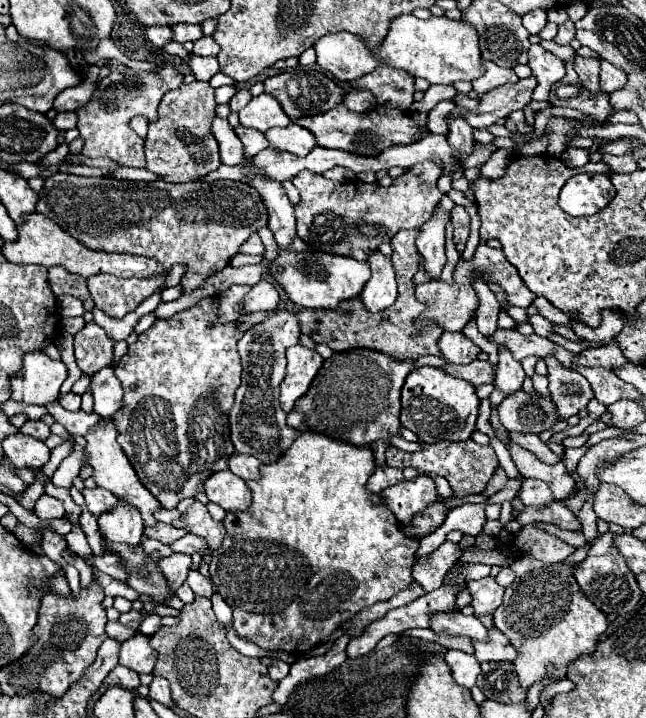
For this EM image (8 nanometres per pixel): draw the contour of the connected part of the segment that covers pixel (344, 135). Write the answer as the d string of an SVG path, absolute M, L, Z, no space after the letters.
M342 103L330 109L328 113L314 115L314 117L300 117L300 119L294 119L292 123L308 129L316 137L316 143L320 147L348 149L350 153L360 153L360 155L376 155L394 145L410 145L414 143L412 137L418 131L414 119L398 109L390 109L388 113L380 113L376 109L368 113L352 113Z

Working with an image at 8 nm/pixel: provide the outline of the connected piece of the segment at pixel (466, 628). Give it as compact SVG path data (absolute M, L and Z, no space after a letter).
M434 613L430 621L430 629L436 633L464 635L478 641L484 641L484 637L488 635L480 619L476 619L474 615L464 615L464 613Z

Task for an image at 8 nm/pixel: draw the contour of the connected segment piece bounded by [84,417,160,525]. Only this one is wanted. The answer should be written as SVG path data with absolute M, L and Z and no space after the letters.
M100 417L100 421L92 429L88 429L88 433L84 435L84 439L86 439L86 449L84 451L86 451L86 457L88 457L86 465L92 467L92 479L96 481L98 487L104 487L104 489L112 491L116 497L120 497L120 499L128 501L130 505L138 507L138 511L144 519L144 525L156 525L158 521L154 519L152 511L160 509L160 505L158 505L156 497L152 497L152 493L148 493L144 489L144 485L140 485L140 479L136 477L136 473L134 473L128 457L124 455L122 447L118 445L116 437L118 437L118 429L114 425L114 417Z

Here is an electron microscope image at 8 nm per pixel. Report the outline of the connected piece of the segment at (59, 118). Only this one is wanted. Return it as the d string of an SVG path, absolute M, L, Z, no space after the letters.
M64 111L64 113L58 113L54 117L54 125L58 131L68 131L68 129L74 129L76 127L76 111Z

